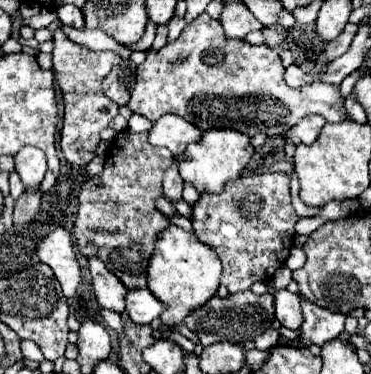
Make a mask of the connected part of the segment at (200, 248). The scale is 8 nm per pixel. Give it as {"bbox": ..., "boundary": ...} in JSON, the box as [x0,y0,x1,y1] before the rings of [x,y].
{"bbox":[147,225,221,325],"boundary":[[[169,225],[169,229],[161,231],[155,239],[155,251],[147,265],[147,289],[165,305],[161,321],[165,325],[181,323],[195,305],[203,305],[211,295],[217,293],[221,279],[221,261],[215,257],[213,249],[195,235],[179,229],[177,225]]]}

